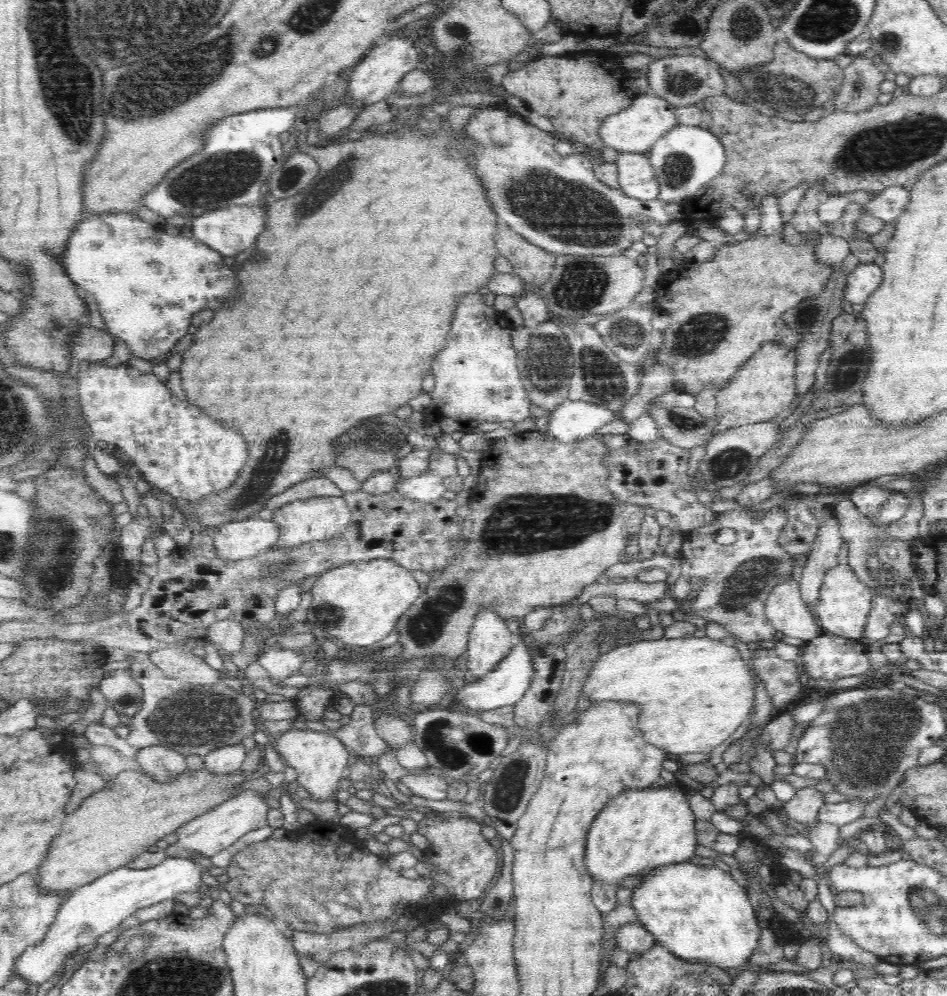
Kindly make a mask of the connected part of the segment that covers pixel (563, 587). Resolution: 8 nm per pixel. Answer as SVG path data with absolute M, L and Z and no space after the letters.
M527 431L527 432L519 432L515 435L506 437L506 438L500 438L491 441L491 447L484 452L484 459L482 468L480 470L480 474L478 475L478 484L475 486L473 493L470 496L470 502L468 503L471 507L472 512L464 518L464 526L462 526L462 532L460 532L460 536L458 536L458 540L456 540L456 546L454 549L456 549L456 554L454 554L454 558L450 558L450 564L448 566L444 566L442 570L434 570L432 571L430 575L430 582L427 584L425 592L421 592L420 596L416 598L416 602L408 608L409 610L404 614L404 617L401 617L398 622L396 622L396 626L394 628L395 631L399 632L399 639L397 641L398 644L400 644L401 649L399 650L399 653L397 654L395 658L396 664L404 662L405 660L412 660L412 658L420 658L421 656L449 656L452 658L452 666L453 661L458 656L462 656L464 652L467 650L467 642L469 640L469 632L472 628L472 623L474 623L474 620L476 618L476 614L478 612L484 612L484 610L489 610L489 612L496 612L503 620L517 620L522 621L523 618L529 614L531 611L534 611L535 609L538 609L540 607L552 607L554 605L560 605L563 602L570 601L571 599L574 599L576 596L579 596L588 586L588 584L592 584L593 582L596 582L604 572L606 572L607 568L610 568L612 564L618 564L618 562L621 562L620 560L623 557L623 552L626 550L626 547L629 544L629 537L632 534L635 534L636 532L639 532L641 526L642 526L642 520L644 520L644 509L642 506L636 506L635 504L630 504L629 502L620 502L606 487L608 484L608 476L610 476L610 473L608 473L608 469L604 467L604 463L602 463L602 459L607 455L607 452L610 450L610 448L602 441L600 441L600 435L595 433L594 435L590 435L588 437L585 437L584 439L580 440L580 442L572 443L572 444L562 444L559 440L556 440L554 436L551 434L548 434L547 432L541 432L541 431Z

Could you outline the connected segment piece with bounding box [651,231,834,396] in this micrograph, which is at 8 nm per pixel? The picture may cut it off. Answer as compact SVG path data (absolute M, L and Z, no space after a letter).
M756 231L729 245L718 246L716 256L712 256L712 260L708 260L706 264L694 262L663 274L654 290L655 299L652 303L662 313L668 314L671 321L670 326L661 331L664 333L662 348L651 362L670 367L670 371L674 373L672 381L676 386L675 391L695 396L707 386L715 386L718 391L724 389L728 380L731 380L730 376L735 376L744 360L750 360L764 342L797 347L802 335L794 330L790 332L791 329L786 326L782 316L798 302L820 294L834 269L816 260L814 248L822 234L808 232L800 235L804 235L804 244L792 246L783 241L781 234L760 236Z

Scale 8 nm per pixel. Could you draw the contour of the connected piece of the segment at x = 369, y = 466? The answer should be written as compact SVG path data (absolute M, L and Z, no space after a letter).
M394 413L361 420L350 430L347 430L344 436L338 436L334 440L337 457L333 465L348 469L358 481L366 482L373 475L381 471L390 471L397 464L396 454L400 452L400 448L406 446L408 434L410 434L408 420L399 419Z

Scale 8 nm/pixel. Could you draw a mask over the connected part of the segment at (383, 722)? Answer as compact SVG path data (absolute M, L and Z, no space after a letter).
M383 712L376 714L374 724L378 736L396 750L404 748L408 742L413 742L411 722L405 717L394 712Z

